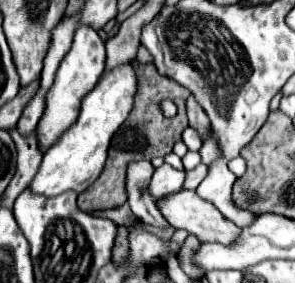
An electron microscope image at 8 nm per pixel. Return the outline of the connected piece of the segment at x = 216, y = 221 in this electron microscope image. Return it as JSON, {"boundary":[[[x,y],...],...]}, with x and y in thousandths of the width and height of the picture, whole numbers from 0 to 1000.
{"boundary":[[[614,671],[573,686],[539,721],[546,756],[586,806],[627,806],[681,855],[742,855],[790,869],[817,827],[817,806],[769,777],[715,714],[668,700],[661,671]]]}

